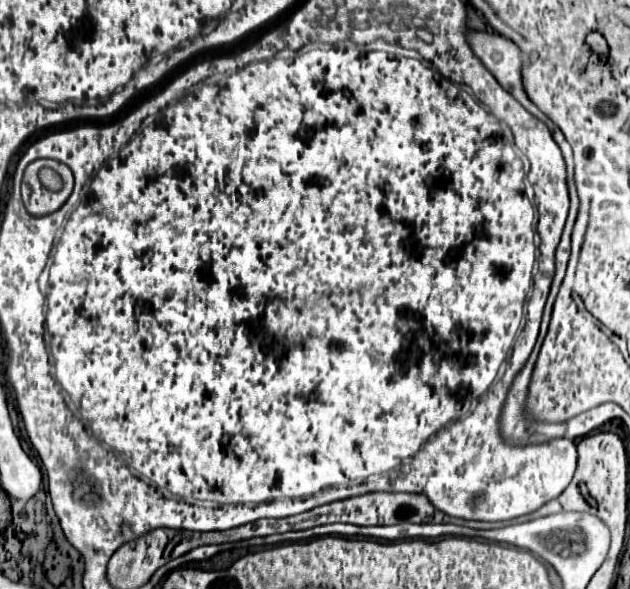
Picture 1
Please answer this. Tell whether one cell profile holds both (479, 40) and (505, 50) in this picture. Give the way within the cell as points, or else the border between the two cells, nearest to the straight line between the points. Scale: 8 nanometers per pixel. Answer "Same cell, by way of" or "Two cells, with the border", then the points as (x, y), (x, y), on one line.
Same cell, by way of (492, 41)

